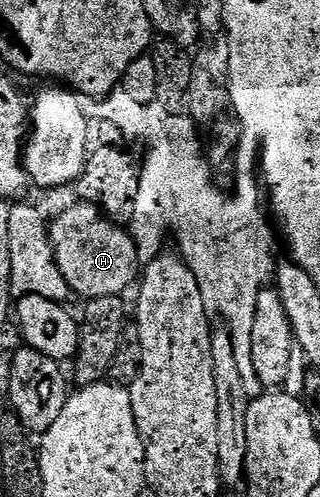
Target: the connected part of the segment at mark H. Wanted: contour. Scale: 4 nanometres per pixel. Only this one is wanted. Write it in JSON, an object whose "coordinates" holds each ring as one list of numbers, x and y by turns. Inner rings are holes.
{"coordinates":[[74,203,71,209,64,210,55,221,49,222,50,245,54,248,54,258,60,267,60,275,64,275,68,287,72,287,72,291,79,298,116,297,125,294,124,291,130,284,131,286,135,284,134,268,139,268,140,265,138,248,134,245,133,236,122,229,125,228,111,221,98,206,85,203]]}

